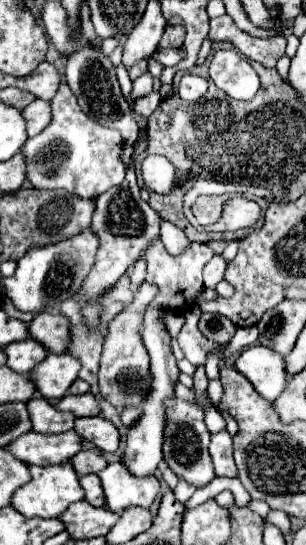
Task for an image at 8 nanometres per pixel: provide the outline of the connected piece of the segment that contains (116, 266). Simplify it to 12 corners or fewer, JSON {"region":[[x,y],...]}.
{"region":[[134,170],[96,198],[98,258],[78,296],[98,328],[100,298],[160,238]]}

